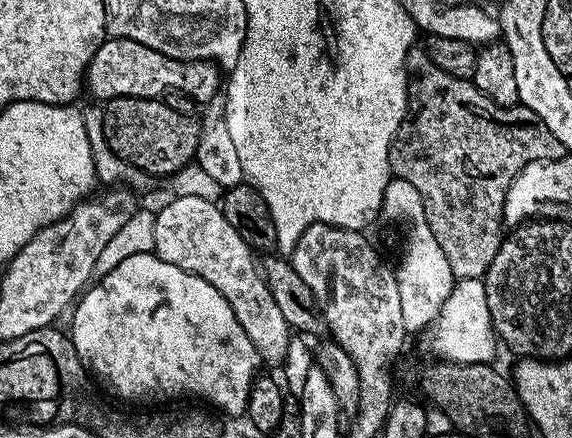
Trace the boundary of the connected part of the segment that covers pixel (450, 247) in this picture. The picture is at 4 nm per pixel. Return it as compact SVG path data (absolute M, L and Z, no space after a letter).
M414 45L407 50L406 64L413 67L407 86L407 107L410 113L391 140L388 157L391 174L417 187L423 200L422 220L427 221L427 229L436 241L437 249L448 260L453 277L482 278L495 262L501 244L499 235L505 229L503 204L507 194L503 189L503 181L479 181L479 177L475 177L475 125L483 125L483 129L487 129L487 105L491 99L472 80L441 71L429 61L420 46Z

